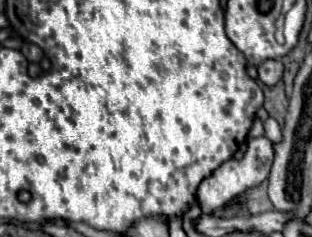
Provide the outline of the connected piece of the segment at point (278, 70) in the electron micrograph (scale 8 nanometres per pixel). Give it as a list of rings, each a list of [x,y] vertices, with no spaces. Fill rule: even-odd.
[[[266,60],[258,66],[258,78],[270,86],[282,78],[282,72],[284,72],[284,66],[280,60]]]

